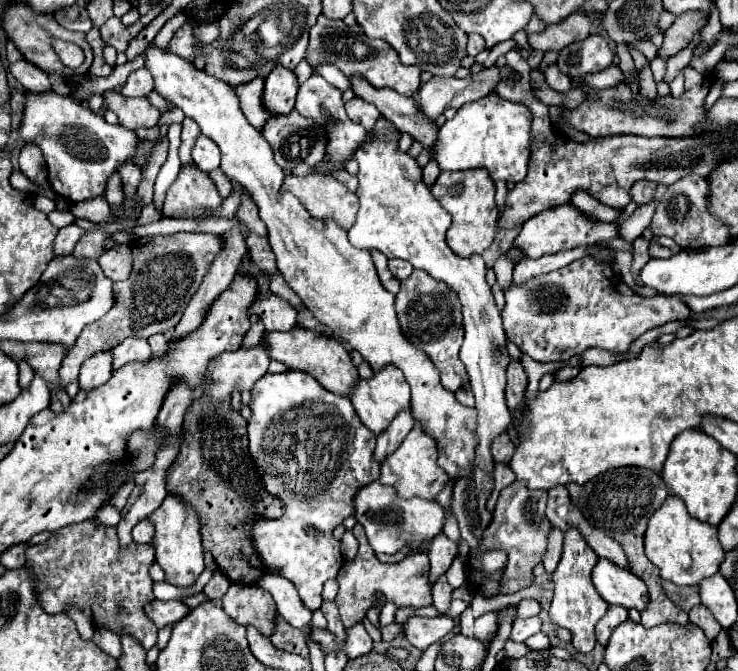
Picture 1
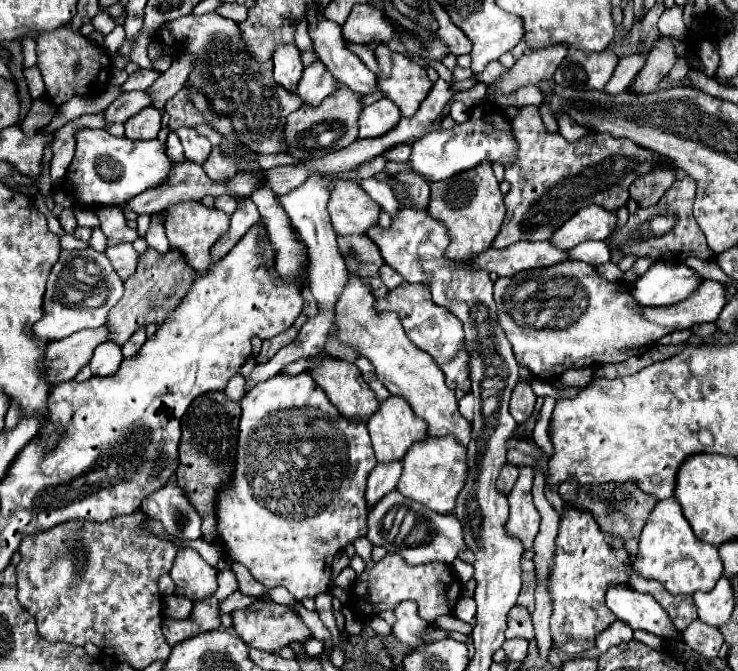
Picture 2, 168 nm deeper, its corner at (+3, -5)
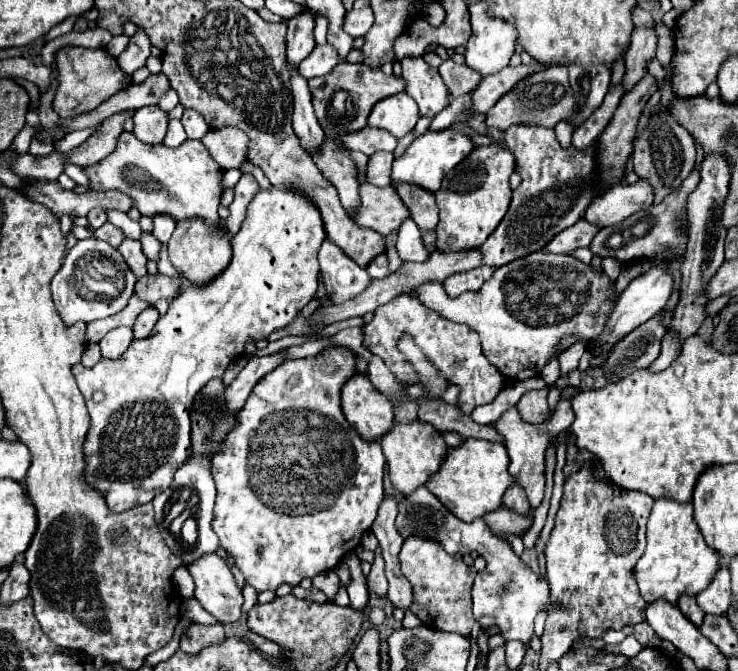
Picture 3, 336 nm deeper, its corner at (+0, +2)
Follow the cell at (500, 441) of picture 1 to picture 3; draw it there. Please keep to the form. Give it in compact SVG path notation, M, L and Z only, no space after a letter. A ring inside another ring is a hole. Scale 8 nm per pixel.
M517 482L513 486L509 486L509 490L505 490L503 504L507 508L519 512L519 514L525 514L525 516L531 514L531 508L529 508L529 502L527 502L527 496L525 496L525 490Z

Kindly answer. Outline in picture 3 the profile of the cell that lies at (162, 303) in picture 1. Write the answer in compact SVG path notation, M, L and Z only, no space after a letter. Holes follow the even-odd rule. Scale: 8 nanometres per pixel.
M147 274L143 278L137 278L135 282L135 296L149 302L149 306L155 306L159 300L173 300L179 294L179 288L185 284L185 276L169 278L161 274Z

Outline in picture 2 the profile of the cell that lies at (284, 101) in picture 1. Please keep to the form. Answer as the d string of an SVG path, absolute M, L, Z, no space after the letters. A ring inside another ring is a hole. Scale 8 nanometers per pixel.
M282 43L276 47L272 59L274 59L274 79L278 81L278 85L296 91L296 85L304 69L300 59L300 49L294 43Z

